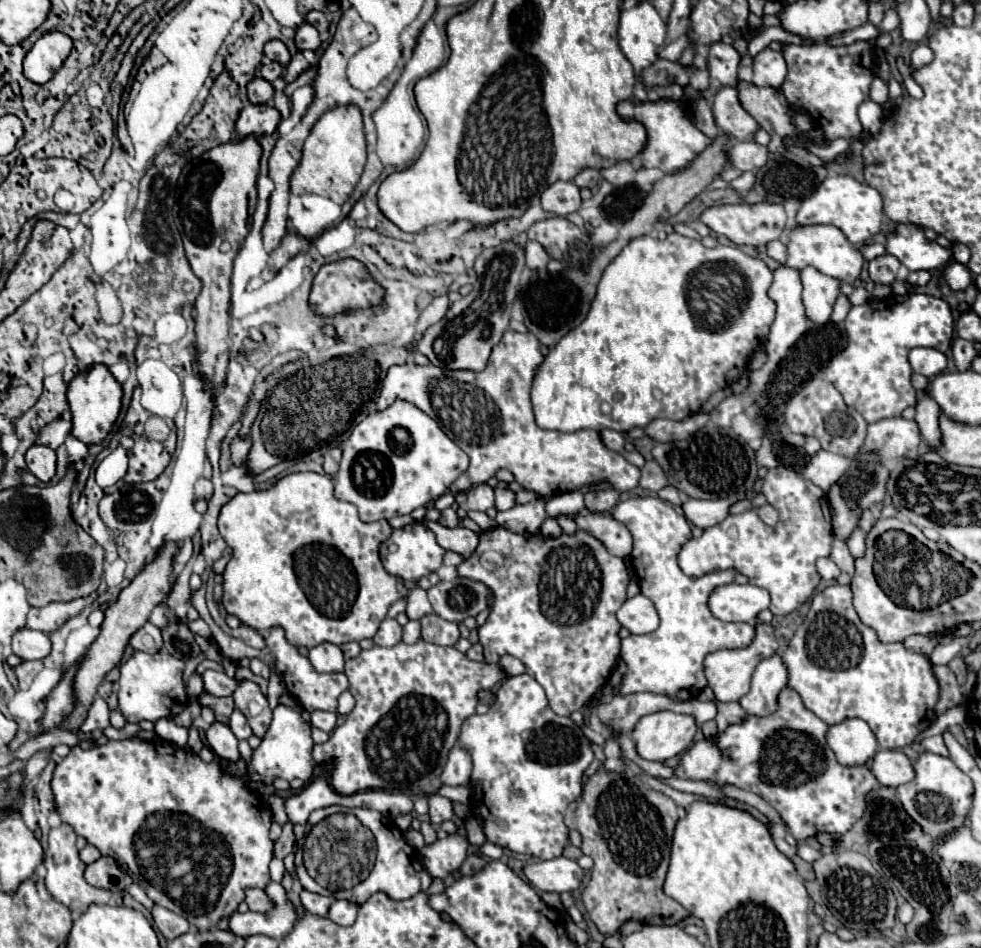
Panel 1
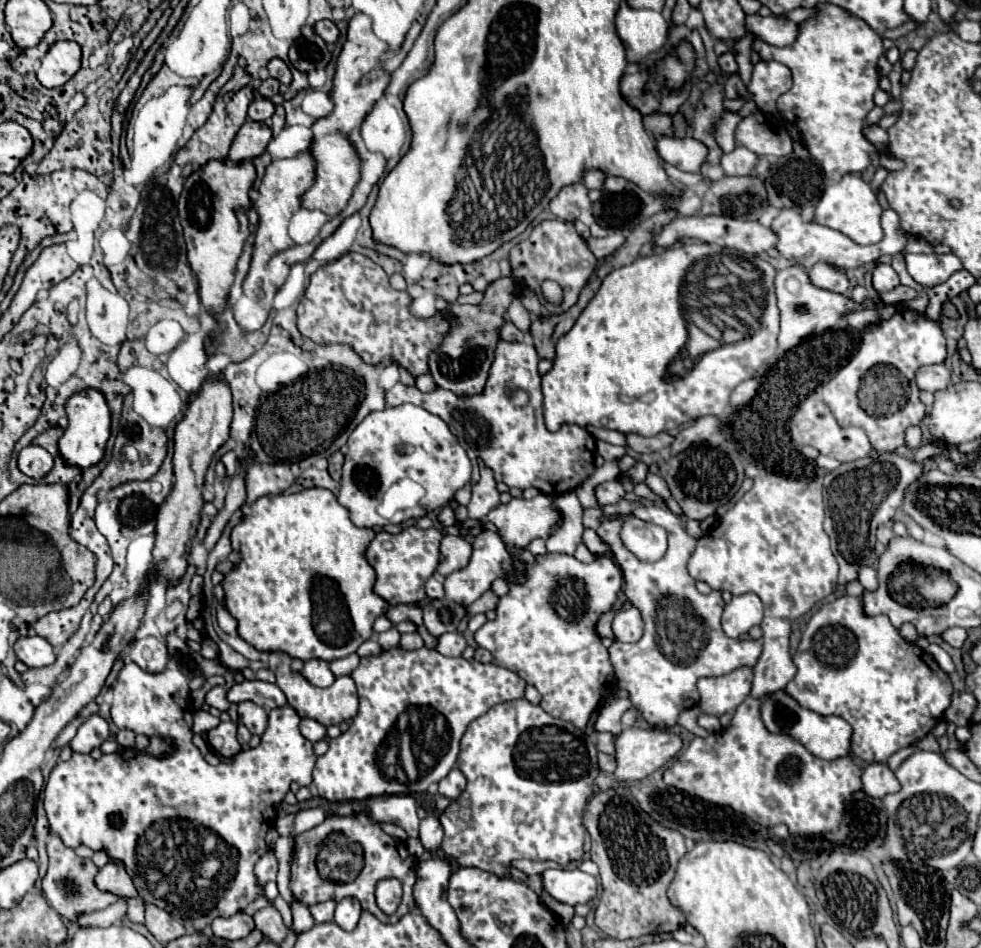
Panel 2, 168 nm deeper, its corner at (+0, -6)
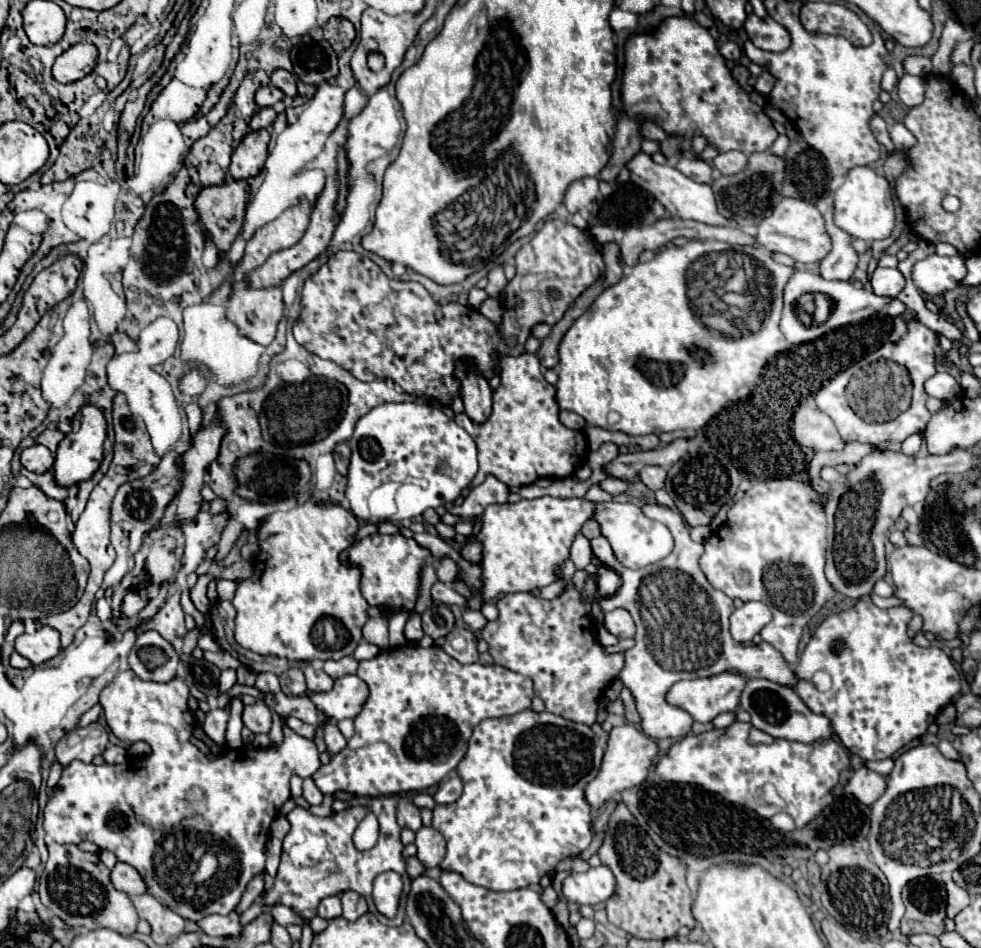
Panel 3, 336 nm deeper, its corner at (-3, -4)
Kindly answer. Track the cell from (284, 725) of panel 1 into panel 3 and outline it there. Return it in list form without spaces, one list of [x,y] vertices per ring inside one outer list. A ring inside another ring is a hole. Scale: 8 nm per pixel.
[[[129,669],[119,671],[119,673],[115,675],[115,679],[101,691],[99,701],[101,701],[101,705],[103,705],[105,721],[107,721],[109,729],[113,731],[113,735],[115,735],[119,741],[135,743],[137,739],[141,739],[141,741],[145,741],[145,743],[151,745],[151,751],[153,751],[153,753],[151,753],[150,758],[144,760],[142,764],[142,767],[146,771],[141,771],[141,757],[131,757],[131,759],[129,759],[127,763],[123,763],[123,765],[107,765],[107,763],[103,763],[103,765],[99,765],[99,767],[93,765],[93,763],[85,765],[85,763],[81,763],[81,761],[73,761],[69,767],[63,769],[63,775],[61,775],[57,787],[55,787],[55,793],[53,793],[53,797],[49,799],[49,803],[47,803],[45,811],[43,811],[43,829],[45,829],[45,833],[49,833],[49,837],[51,837],[53,841],[57,841],[57,843],[73,843],[73,845],[77,845],[77,843],[81,843],[81,841],[91,841],[91,843],[95,843],[99,849],[113,851],[119,861],[133,865],[133,867],[141,873],[141,877],[143,877],[145,883],[147,883],[147,893],[151,893],[155,899],[159,899],[161,903],[165,903],[165,907],[177,911],[177,915],[181,915],[183,919],[197,921],[197,919],[203,919],[205,915],[211,915],[211,913],[229,915],[229,913],[233,911],[233,907],[239,903],[239,899],[241,899],[241,895],[243,895],[245,885],[249,883],[249,879],[253,879],[257,873],[263,873],[263,871],[265,871],[265,843],[267,843],[267,839],[269,839],[269,825],[271,825],[271,821],[277,817],[277,807],[281,807],[281,805],[289,799],[289,777],[291,777],[291,775],[311,777],[313,771],[317,771],[317,767],[321,767],[321,761],[319,761],[319,753],[317,753],[315,743],[313,743],[311,739],[305,739],[305,737],[301,737],[301,735],[289,731],[289,727],[285,727],[285,725],[283,725],[285,739],[283,739],[281,747],[273,747],[273,745],[271,745],[271,747],[267,747],[267,749],[233,749],[233,751],[229,751],[223,759],[211,761],[211,759],[207,759],[203,753],[199,753],[199,749],[197,749],[195,745],[189,743],[189,737],[191,737],[193,725],[195,725],[195,719],[193,719],[193,713],[187,709],[187,697],[189,697],[189,687],[187,687],[181,679],[177,679],[177,677],[175,677],[173,681],[169,681],[169,683],[153,683],[153,681],[141,681],[141,679],[137,679],[137,677],[133,675],[133,671],[129,671]],[[195,759],[197,759],[197,765],[195,765]],[[179,761],[185,761],[185,763],[187,763],[187,761],[193,761],[191,767],[197,767],[197,775],[193,775],[193,771],[189,771],[189,767],[187,767],[185,763],[179,763]],[[125,787],[127,787],[127,789],[125,789]],[[197,787],[199,787],[201,791],[205,791],[205,815],[201,815],[201,817],[197,819],[197,831],[193,831],[193,825],[187,823],[187,827],[185,827],[185,821],[189,821],[189,817],[197,817]],[[127,799],[129,799],[129,801],[127,801]],[[129,805],[131,805],[131,807],[129,807]],[[133,813],[135,813],[135,819],[133,819]],[[137,821],[139,821],[139,823],[137,823]],[[145,825],[147,825],[147,827],[145,827]],[[149,827],[151,827],[153,831],[149,831]],[[183,827],[185,827],[185,831],[187,831],[185,837],[181,837],[181,835],[183,835],[183,833],[181,833]],[[189,827],[191,827],[191,829],[189,829]],[[157,829],[161,829],[161,831],[157,831]],[[161,841],[163,841],[163,875],[157,873],[157,865],[155,865],[155,853],[157,853],[157,847],[159,847]],[[233,849],[235,849],[237,853],[235,853]],[[199,851],[201,851],[201,853],[213,853],[213,855],[217,857],[217,861],[219,861],[219,871],[213,875],[213,879],[209,879],[209,881],[207,881],[205,885],[201,885],[201,887],[197,887],[197,885],[193,883],[193,873],[197,871],[197,863],[199,863]]]

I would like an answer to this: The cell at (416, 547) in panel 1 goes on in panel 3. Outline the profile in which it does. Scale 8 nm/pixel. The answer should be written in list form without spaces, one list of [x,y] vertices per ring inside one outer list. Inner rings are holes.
[[[369,535],[347,549],[347,561],[361,571],[361,593],[371,607],[393,611],[411,611],[419,597],[419,573],[431,553],[403,535]]]

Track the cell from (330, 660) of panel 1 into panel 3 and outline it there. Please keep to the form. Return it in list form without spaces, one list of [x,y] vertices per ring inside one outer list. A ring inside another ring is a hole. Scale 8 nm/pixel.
[[[311,663],[305,665],[303,673],[307,679],[309,693],[323,693],[323,691],[329,691],[333,687],[333,679],[329,679],[329,675],[325,675],[323,669],[315,669]]]

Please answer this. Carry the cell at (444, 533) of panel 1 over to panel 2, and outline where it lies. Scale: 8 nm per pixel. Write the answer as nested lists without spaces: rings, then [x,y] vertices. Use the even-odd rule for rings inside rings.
[[[444,535],[440,543],[440,565],[438,573],[440,575],[450,575],[452,571],[464,569],[470,561],[472,545],[462,537],[462,535]]]

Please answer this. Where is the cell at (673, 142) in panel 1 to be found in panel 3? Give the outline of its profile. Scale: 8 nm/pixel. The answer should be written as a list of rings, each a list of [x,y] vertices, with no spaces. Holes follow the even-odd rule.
[[[681,157],[679,163],[677,163],[677,169],[687,175],[689,179],[697,181],[697,183],[711,183],[711,165],[707,165],[705,161],[701,159],[687,159],[687,157]]]

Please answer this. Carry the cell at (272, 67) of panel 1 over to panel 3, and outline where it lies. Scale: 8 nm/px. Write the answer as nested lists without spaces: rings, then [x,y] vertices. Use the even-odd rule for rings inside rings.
[[[271,85],[259,87],[257,93],[255,93],[255,103],[257,103],[259,107],[271,107],[273,103],[277,103],[277,101],[281,101],[281,99],[283,99],[283,93],[277,91],[277,89],[271,87]]]

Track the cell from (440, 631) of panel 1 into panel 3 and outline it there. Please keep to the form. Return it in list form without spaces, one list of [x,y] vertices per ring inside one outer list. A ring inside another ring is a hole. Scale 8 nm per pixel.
[[[453,629],[445,638],[443,649],[461,663],[477,663],[477,637],[469,629]]]

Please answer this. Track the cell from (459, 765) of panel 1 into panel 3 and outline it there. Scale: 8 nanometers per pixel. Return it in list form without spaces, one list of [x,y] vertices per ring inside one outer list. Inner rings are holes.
[[[453,775],[453,777],[451,777],[449,781],[445,781],[445,783],[437,789],[437,793],[433,795],[435,803],[437,803],[437,805],[455,803],[455,801],[461,797],[461,787],[463,787],[461,779],[457,779],[457,775]]]

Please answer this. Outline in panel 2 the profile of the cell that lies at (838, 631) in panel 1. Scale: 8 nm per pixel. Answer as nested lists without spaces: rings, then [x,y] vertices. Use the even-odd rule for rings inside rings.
[[[842,595],[812,615],[794,665],[798,671],[786,693],[804,709],[846,719],[854,729],[852,753],[866,763],[886,763],[898,749],[926,737],[950,705],[950,677],[932,655],[902,639],[886,615],[866,617],[860,597]]]

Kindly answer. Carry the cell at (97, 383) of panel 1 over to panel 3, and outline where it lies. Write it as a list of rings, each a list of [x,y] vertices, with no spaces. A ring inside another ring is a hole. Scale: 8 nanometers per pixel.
[[[85,405],[85,407],[79,409],[79,413],[73,419],[71,433],[65,435],[65,439],[57,447],[55,463],[53,463],[53,469],[51,469],[57,485],[69,489],[69,487],[73,487],[73,485],[77,485],[81,481],[91,479],[91,475],[99,469],[99,463],[103,461],[105,431],[107,431],[107,421],[105,421],[103,413],[97,407]]]

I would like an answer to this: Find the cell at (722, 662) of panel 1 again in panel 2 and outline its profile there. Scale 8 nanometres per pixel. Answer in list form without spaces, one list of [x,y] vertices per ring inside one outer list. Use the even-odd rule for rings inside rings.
[[[738,667],[732,673],[720,677],[702,677],[698,681],[698,707],[704,713],[720,717],[734,711],[750,695],[750,687],[752,667]]]

